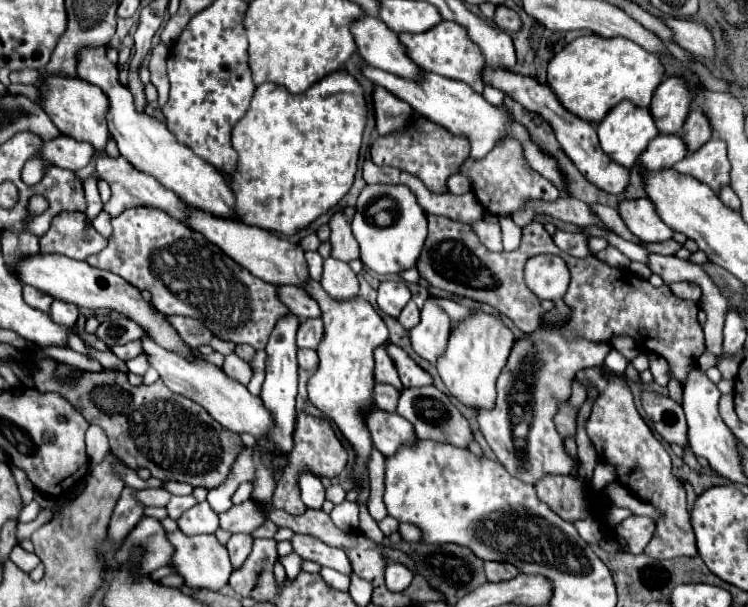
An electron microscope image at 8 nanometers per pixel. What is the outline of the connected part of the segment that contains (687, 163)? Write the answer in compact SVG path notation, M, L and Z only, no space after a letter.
M713 137L699 151L687 155L679 165L675 165L679 173L693 175L701 183L707 183L715 193L729 183L729 159L727 159L727 143Z

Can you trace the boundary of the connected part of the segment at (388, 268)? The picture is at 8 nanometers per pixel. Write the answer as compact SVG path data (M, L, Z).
M365 185L357 197L351 229L359 243L361 261L371 271L379 275L399 275L415 267L419 259L427 237L427 215L407 185Z

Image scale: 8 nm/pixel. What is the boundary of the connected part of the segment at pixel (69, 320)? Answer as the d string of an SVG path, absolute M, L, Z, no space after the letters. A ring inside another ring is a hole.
M55 299L51 309L49 309L49 317L59 323L59 325L67 325L67 327L73 327L77 323L77 317L79 317L79 309L73 305L73 303L67 303L67 301L59 301Z

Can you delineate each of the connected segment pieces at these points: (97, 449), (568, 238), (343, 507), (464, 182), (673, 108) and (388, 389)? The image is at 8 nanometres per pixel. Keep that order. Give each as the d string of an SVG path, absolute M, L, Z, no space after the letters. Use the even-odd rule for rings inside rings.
M89 425L87 433L85 433L85 443L87 443L87 455L89 455L91 463L99 463L107 457L107 453L109 453L107 435L97 425Z
M557 231L553 235L553 243L565 251L565 253L571 253L573 257L587 257L589 251L587 251L587 237L581 235L581 233L567 233L567 231Z
M343 501L331 511L331 521L343 531L355 531L359 525L359 506L356 502Z
M457 173L455 177L451 177L451 179L447 181L447 187L449 187L451 193L455 193L455 195L463 195L463 193L471 191L471 181L467 179L467 175Z
M667 77L655 91L651 101L651 113L661 133L679 133L683 127L693 93L683 77Z
M379 383L375 386L374 400L377 407L381 407L385 411L395 411L397 399L399 399L399 391L395 387L385 383Z

